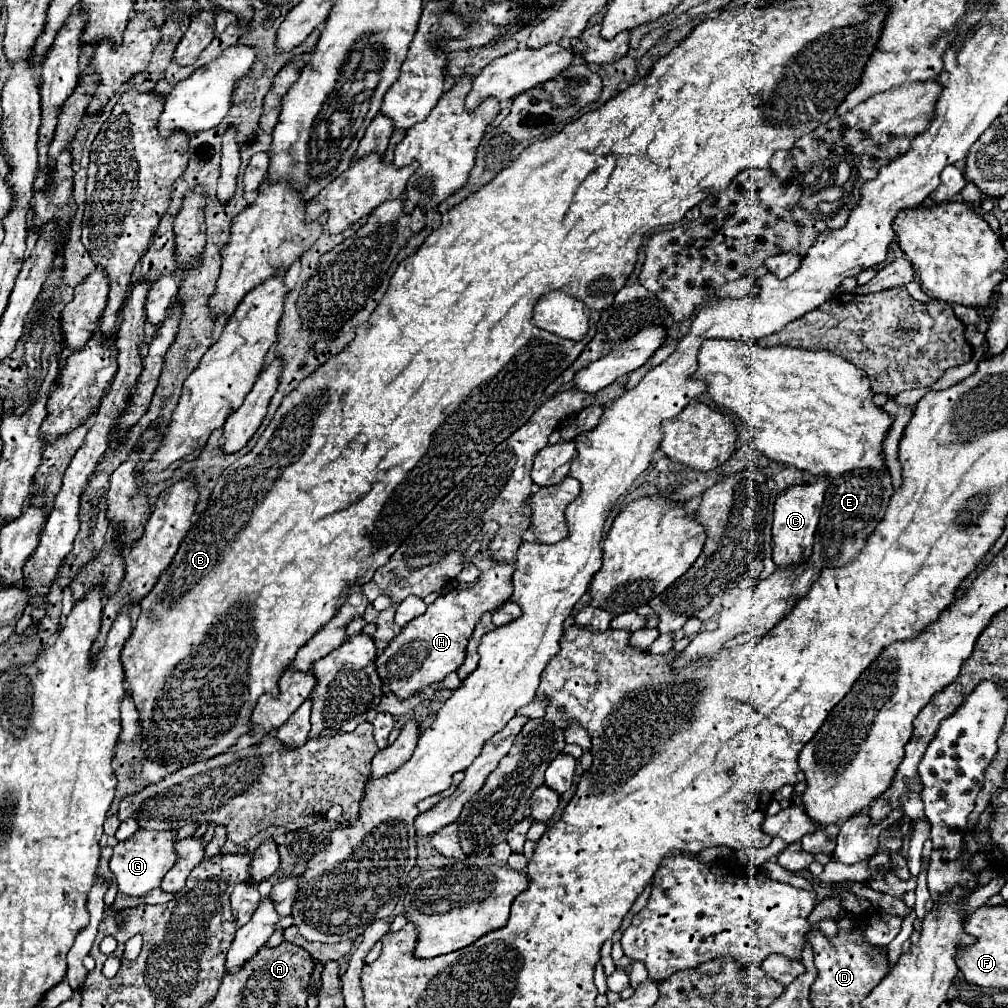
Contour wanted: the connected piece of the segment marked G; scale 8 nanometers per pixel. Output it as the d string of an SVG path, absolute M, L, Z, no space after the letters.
M136 830L128 840L118 842L114 846L114 854L110 860L110 870L116 876L118 892L128 896L144 896L152 888L158 888L166 872L176 864L176 830Z

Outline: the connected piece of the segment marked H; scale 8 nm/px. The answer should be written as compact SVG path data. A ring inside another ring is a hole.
M484 548L484 556L492 558L496 564L484 570L480 580L466 590L450 590L428 606L428 610L408 622L402 632L388 644L388 648L378 656L378 674L400 698L408 698L420 692L424 686L440 682L446 674L458 670L466 658L466 646L474 632L474 626L484 612L494 612L506 604L512 596L512 574L516 570L514 562L500 562L492 556L490 548Z

